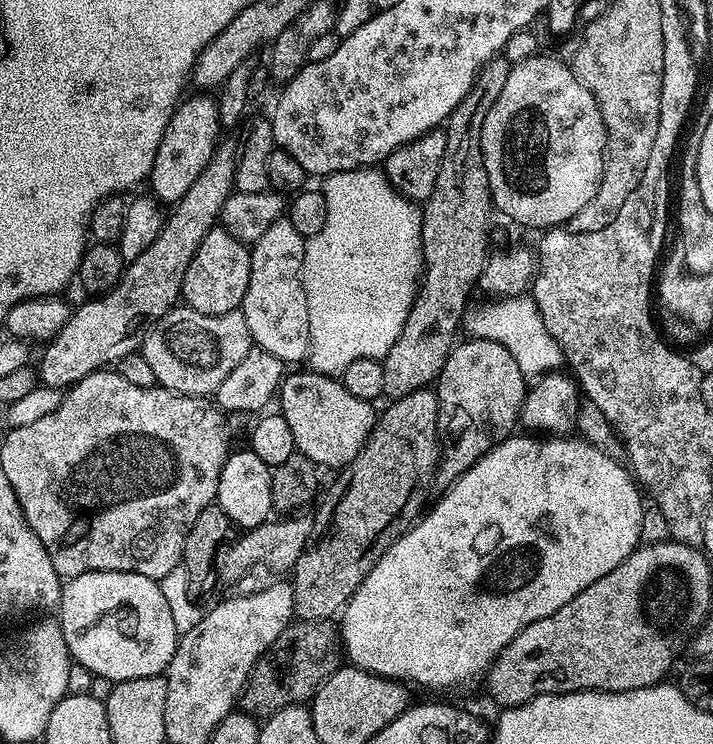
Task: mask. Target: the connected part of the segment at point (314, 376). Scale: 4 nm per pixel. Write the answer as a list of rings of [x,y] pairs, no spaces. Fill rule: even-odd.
[[[289,371],[278,389],[279,415],[286,418],[294,433],[296,451],[313,461],[321,469],[339,470],[360,453],[376,425],[377,409],[361,396],[350,394],[343,379],[325,376],[322,372]]]

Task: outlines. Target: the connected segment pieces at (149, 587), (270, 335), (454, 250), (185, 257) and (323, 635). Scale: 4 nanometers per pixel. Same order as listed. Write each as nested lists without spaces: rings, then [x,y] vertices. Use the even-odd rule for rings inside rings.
[[[87,572],[73,576],[63,585],[59,612],[58,623],[66,638],[69,657],[75,663],[86,666],[93,677],[101,676],[119,682],[167,673],[168,664],[176,653],[178,633],[174,626],[174,614],[170,614],[168,596],[157,581],[133,572]]]
[[[286,218],[274,222],[262,238],[258,238],[251,245],[252,253],[252,287],[250,294],[245,296],[242,311],[246,318],[246,326],[252,335],[255,347],[263,352],[274,354],[274,358],[284,361],[285,365],[292,366],[295,360],[307,361],[312,346],[310,338],[310,310],[306,306],[306,290],[304,289],[304,242],[306,237],[298,234],[294,226]]]
[[[497,58],[485,65],[479,76],[476,77],[476,83],[466,94],[466,98],[462,98],[462,102],[446,121],[448,141],[446,142],[446,154],[442,158],[442,170],[438,174],[438,182],[434,186],[432,197],[422,208],[424,269],[416,289],[416,297],[410,306],[410,314],[402,326],[402,334],[398,334],[394,346],[390,346],[390,350],[382,357],[386,374],[384,390],[389,397],[405,396],[419,388],[429,387],[439,377],[446,358],[452,353],[453,347],[457,343],[456,331],[460,328],[464,307],[468,304],[468,295],[471,294],[472,288],[474,292],[477,287],[484,263],[488,261],[490,255],[488,231],[492,228],[494,205],[480,149],[480,131],[486,114],[490,114],[490,106],[494,106],[494,102],[498,102],[498,94],[502,94],[502,86],[506,86],[509,67],[508,61],[503,58]]]
[[[221,143],[206,170],[198,174],[194,186],[171,205],[172,213],[167,213],[158,238],[138,258],[127,261],[120,280],[112,288],[103,295],[86,299],[77,312],[75,309],[69,315],[66,326],[47,341],[48,349],[40,356],[38,380],[43,387],[67,390],[90,373],[115,365],[141,347],[145,330],[177,307],[190,258],[198,254],[198,246],[202,246],[202,238],[206,238],[208,231],[217,227],[222,206],[236,187],[237,159],[237,149]]]
[[[323,620],[293,622],[267,648],[264,655],[252,668],[252,673],[248,676],[248,683],[245,684],[243,692],[240,693],[239,707],[250,716],[267,718],[291,704],[304,704],[311,701],[312,697],[316,695],[316,691],[320,689],[320,686],[332,677],[333,672],[341,667],[341,664],[342,648],[338,643],[337,629],[331,623]]]

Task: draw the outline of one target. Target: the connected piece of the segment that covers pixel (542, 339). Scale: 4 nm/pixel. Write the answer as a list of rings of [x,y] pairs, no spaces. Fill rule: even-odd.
[[[531,295],[506,298],[495,304],[498,305],[488,309],[480,318],[479,339],[493,340],[506,346],[506,350],[514,354],[518,370],[522,370],[526,378],[536,378],[561,367],[562,357],[558,342],[550,338],[550,330],[546,330],[546,322],[542,322],[542,314]]]

